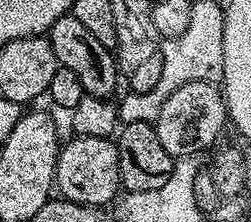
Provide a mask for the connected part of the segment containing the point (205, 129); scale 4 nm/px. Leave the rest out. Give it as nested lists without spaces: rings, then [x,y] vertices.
[[[204,81],[180,85],[180,89],[176,89],[176,93],[164,101],[154,123],[160,145],[164,145],[164,149],[175,157],[198,157],[201,151],[209,152],[219,142],[218,134],[225,127],[228,127],[225,98],[215,84]]]

